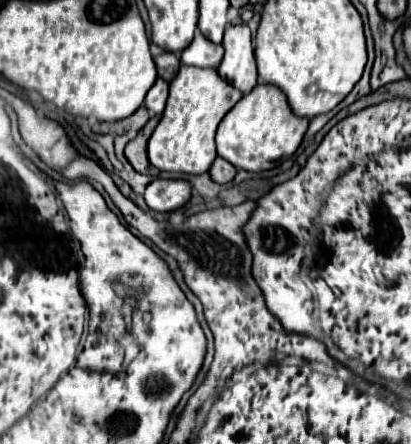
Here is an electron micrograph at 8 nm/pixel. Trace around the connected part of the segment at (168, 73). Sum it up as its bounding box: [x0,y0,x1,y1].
[155,51,181,81]

